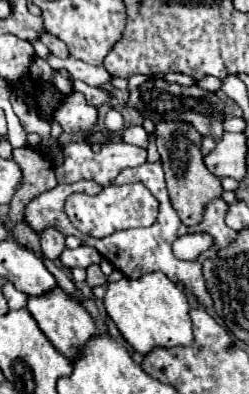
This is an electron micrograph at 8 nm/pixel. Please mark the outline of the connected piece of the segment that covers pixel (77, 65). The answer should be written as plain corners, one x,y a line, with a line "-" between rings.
47,55
47,63
53,67
53,69
67,69
73,79
81,79
85,81
87,85
93,85
93,87
103,87
105,83
111,81
111,75
107,73
107,69
101,65
101,67
95,67
95,65
89,65
89,63
83,63
83,61
77,61
73,57
67,57
67,59
59,59
55,55

